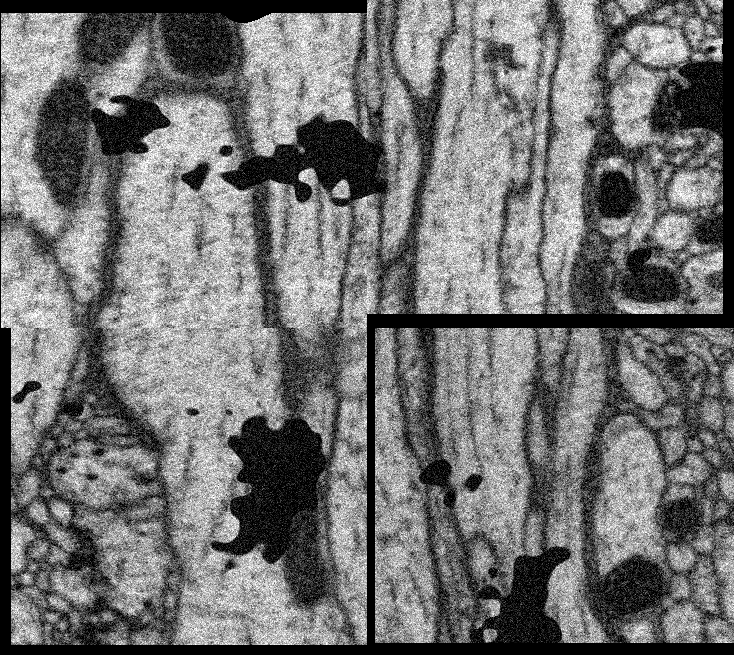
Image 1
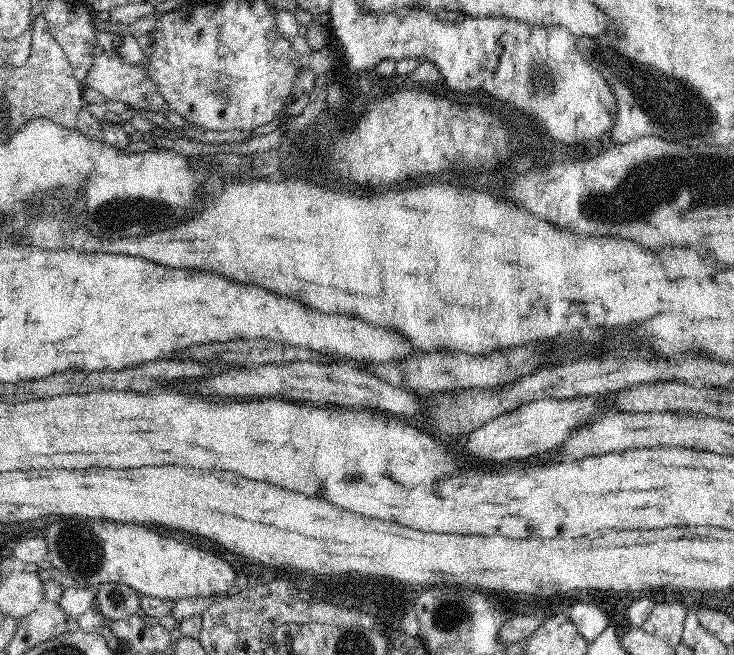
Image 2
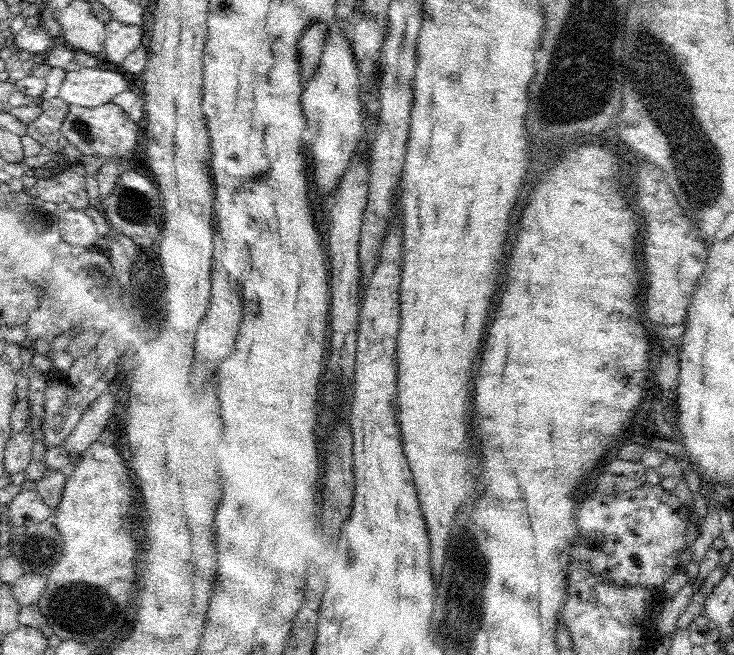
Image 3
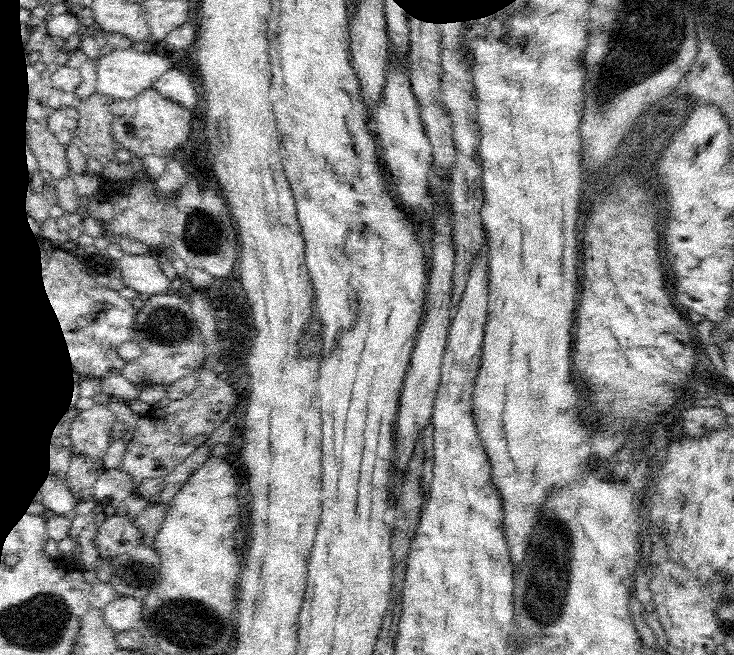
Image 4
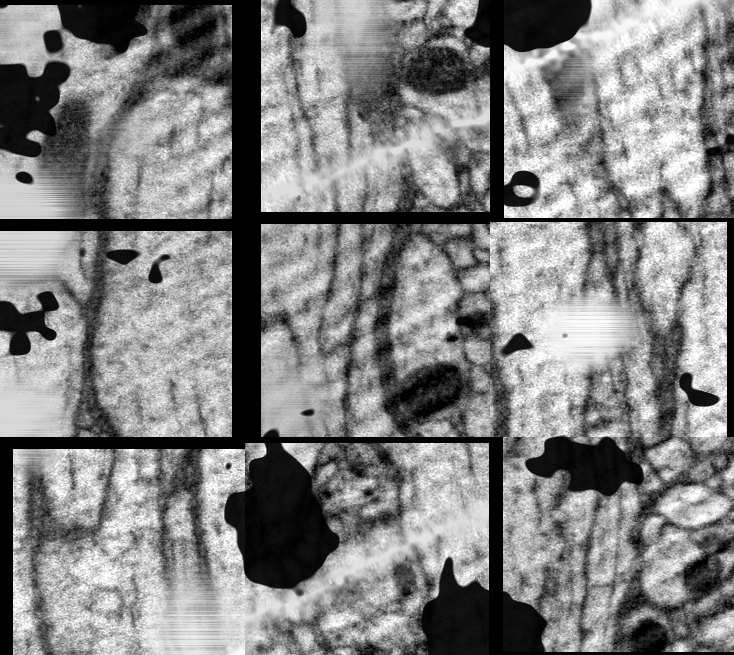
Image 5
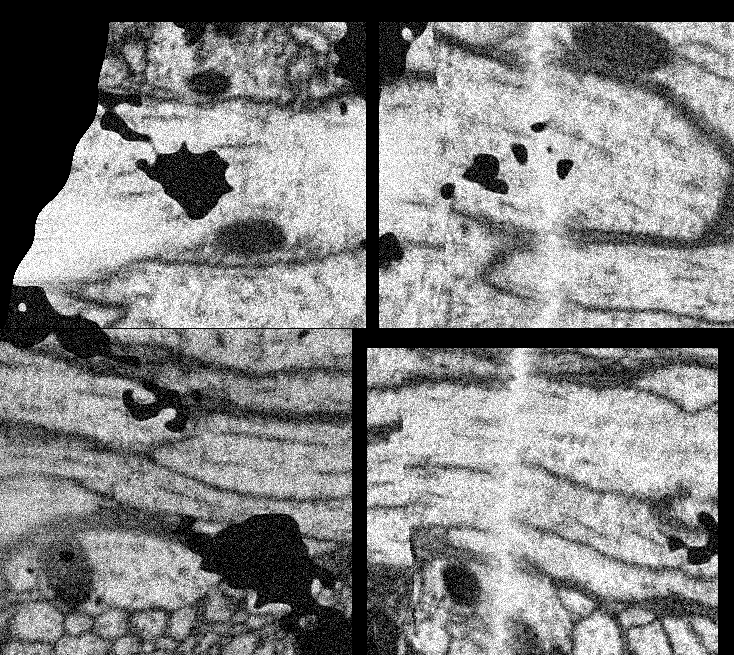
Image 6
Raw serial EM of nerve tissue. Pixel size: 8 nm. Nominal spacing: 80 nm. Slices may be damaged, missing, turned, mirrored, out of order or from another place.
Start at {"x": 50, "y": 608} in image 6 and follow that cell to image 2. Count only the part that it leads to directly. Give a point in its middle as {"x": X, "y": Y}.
{"x": 21, "y": 592}

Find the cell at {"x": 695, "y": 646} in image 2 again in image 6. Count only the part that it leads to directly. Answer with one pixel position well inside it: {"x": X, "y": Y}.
{"x": 684, "y": 646}

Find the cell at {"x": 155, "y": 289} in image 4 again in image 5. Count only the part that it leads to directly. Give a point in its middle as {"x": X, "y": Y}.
{"x": 465, "y": 8}

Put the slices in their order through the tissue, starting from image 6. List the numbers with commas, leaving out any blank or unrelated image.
6, 5, 1, 3, 4, 2

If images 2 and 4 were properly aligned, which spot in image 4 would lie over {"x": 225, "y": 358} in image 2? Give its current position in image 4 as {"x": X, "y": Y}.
{"x": 420, "y": 490}

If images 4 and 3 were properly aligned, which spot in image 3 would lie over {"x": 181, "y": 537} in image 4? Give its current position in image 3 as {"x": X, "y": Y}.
{"x": 75, "y": 515}

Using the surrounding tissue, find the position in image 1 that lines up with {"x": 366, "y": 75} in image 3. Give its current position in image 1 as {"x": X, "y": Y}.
{"x": 395, "y": 19}

